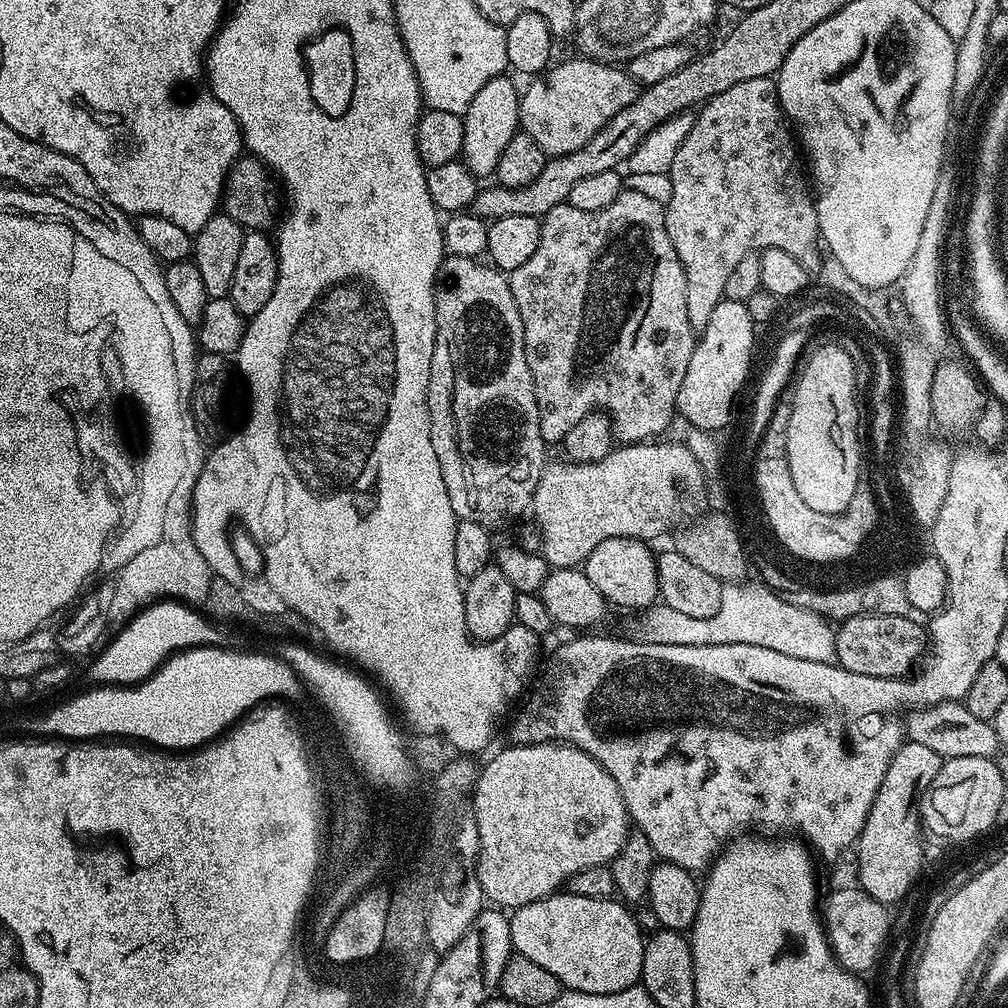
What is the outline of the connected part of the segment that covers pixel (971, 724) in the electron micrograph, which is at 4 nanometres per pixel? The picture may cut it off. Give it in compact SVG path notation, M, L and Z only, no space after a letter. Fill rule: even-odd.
M947 700L941 704L934 704L930 708L917 708L909 711L906 716L906 736L913 744L927 746L929 750L934 750L944 760L954 758L992 758L997 754L996 751L1002 748L998 734L994 734L994 726L991 722L977 718L970 714L970 710L963 702Z

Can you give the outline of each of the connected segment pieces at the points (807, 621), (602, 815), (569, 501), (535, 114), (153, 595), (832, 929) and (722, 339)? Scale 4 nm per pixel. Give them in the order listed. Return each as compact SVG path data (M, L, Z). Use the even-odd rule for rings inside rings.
M763 582L748 583L724 584L722 606L718 606L718 614L714 618L708 618L708 628L664 628L664 640L688 640L687 646L766 646L766 650L778 650L778 654L802 658L806 662L831 664L835 661L836 633L829 621L802 606L794 606L791 599Z
M545 742L542 744L512 744L497 754L493 760L488 760L479 769L475 777L474 791L476 790L476 839L478 841L478 855L474 860L474 880L484 893L485 901L499 906L504 910L515 910L526 906L530 902L538 902L542 898L553 895L557 890L563 889L574 874L582 870L590 870L594 866L611 865L612 859L622 850L630 835L630 821L626 802L622 800L622 790L618 790L618 782L606 774L606 770L590 754L586 754L573 744L563 742Z
M664 442L616 446L610 454L606 454L606 458L598 462L549 463L545 467L534 490L530 512L531 515L536 515L536 524L540 527L540 540L544 543L542 555L552 568L580 568L590 550L594 550L598 542L606 542L606 538L628 536L631 540L652 542L655 536L662 535L667 528L687 525L705 515L709 507L710 488L698 458L690 454L687 443L660 443Z
M575 58L553 63L550 70L527 81L528 89L523 89L520 98L520 128L544 151L545 157L574 154L574 150L582 150L610 118L626 106L630 106L638 95L638 85L623 67L615 64L602 64L598 60Z
M184 480L184 484L180 484L180 488L176 488L176 496L172 496L172 504L168 504L168 516L164 516L164 532L160 532L160 540L156 540L156 548L148 548L148 552L140 552L140 556L136 556L136 560L129 560L132 568L128 568L128 572L117 571L114 577L116 585L113 588L111 585L110 588L112 601L108 604L108 612L114 619L128 622L137 613L161 598L179 600L188 604L203 603L214 577L209 570L209 564L202 554L198 553L198 548L194 545L191 527L188 525L187 504L195 488L196 480Z
M853 886L853 888L840 888L837 892L832 892L828 896L828 901L822 904L822 919L824 921L824 930L828 933L828 945L836 955L836 962L841 968L848 972L865 974L876 963L881 963L885 955L884 943L890 940L890 912L885 905L878 903L870 894L866 894L863 888Z
M725 300L714 306L710 322L699 333L694 350L690 354L690 366L686 366L686 378L676 395L679 415L685 416L693 428L714 433L715 424L727 429L732 416L732 403L740 387L748 380L752 368L752 347L756 344L758 326L750 318L750 310L743 300Z

